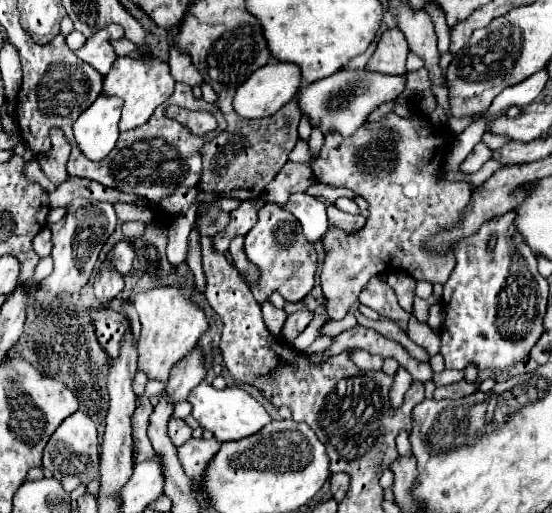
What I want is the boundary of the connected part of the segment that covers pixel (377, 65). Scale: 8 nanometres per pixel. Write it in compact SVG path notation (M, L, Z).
M394 28L382 32L376 52L366 64L366 70L380 72L380 74L406 74L406 56L408 46L404 34Z

